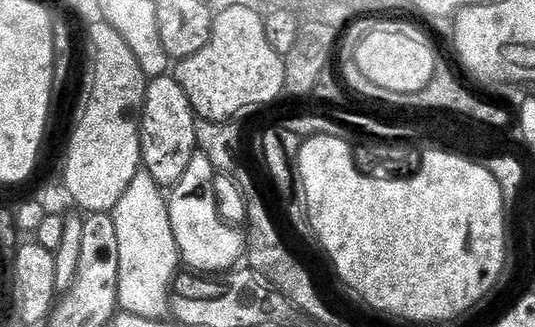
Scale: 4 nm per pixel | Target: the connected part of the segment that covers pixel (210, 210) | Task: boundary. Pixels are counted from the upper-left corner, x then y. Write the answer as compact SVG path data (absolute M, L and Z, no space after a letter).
M180 178L166 201L180 261L189 271L215 276L231 271L239 258L241 261L246 250L245 235L220 219L216 198L208 198L204 182L196 182L196 178L192 178L192 182L183 182Z

